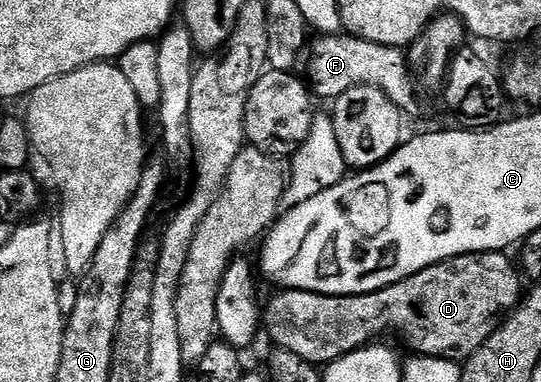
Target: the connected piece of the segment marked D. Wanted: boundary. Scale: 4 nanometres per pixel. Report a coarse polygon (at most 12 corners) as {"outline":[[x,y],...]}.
{"outline":[[502,251],[361,295],[275,292],[276,347],[327,365],[393,331],[467,361],[522,298]]}

